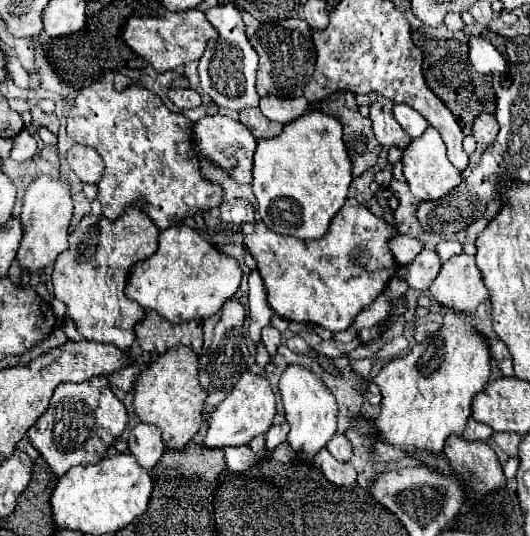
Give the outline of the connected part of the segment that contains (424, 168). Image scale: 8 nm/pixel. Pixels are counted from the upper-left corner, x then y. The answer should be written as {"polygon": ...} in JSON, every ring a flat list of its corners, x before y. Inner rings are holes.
{"polygon":[[429,126,425,130,425,134,421,138,413,140,411,146,403,152,403,174,417,200,439,200,463,182,461,172,447,160,445,152,447,150,441,140,441,134,433,126]]}

